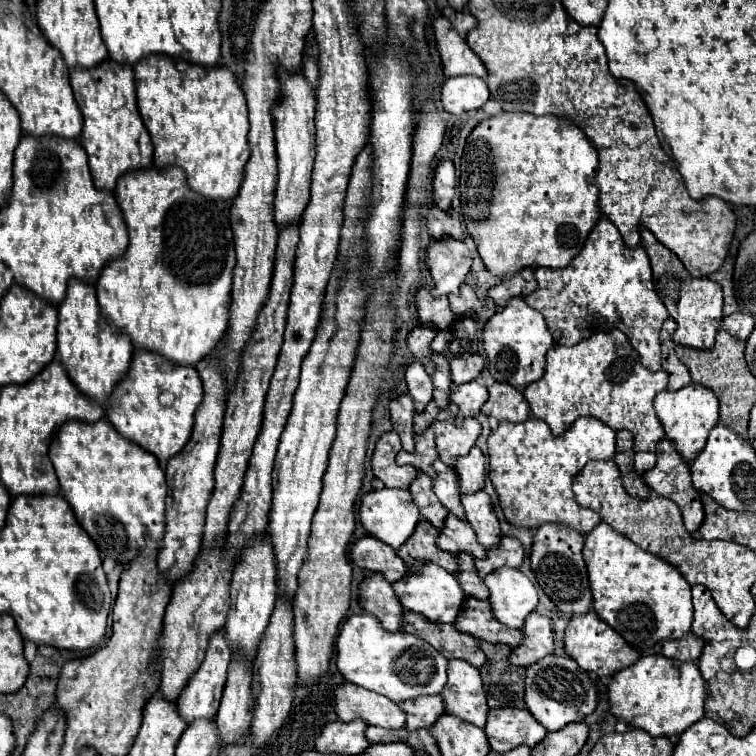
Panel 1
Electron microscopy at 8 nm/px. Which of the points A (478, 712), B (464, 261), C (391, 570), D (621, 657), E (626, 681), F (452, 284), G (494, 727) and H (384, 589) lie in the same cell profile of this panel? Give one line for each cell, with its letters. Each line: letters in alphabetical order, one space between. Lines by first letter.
A
B F
C
D
E
G
H

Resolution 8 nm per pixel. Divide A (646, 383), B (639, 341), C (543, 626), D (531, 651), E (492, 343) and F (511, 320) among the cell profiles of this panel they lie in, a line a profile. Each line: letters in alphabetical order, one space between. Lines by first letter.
A
B
C D
E F

